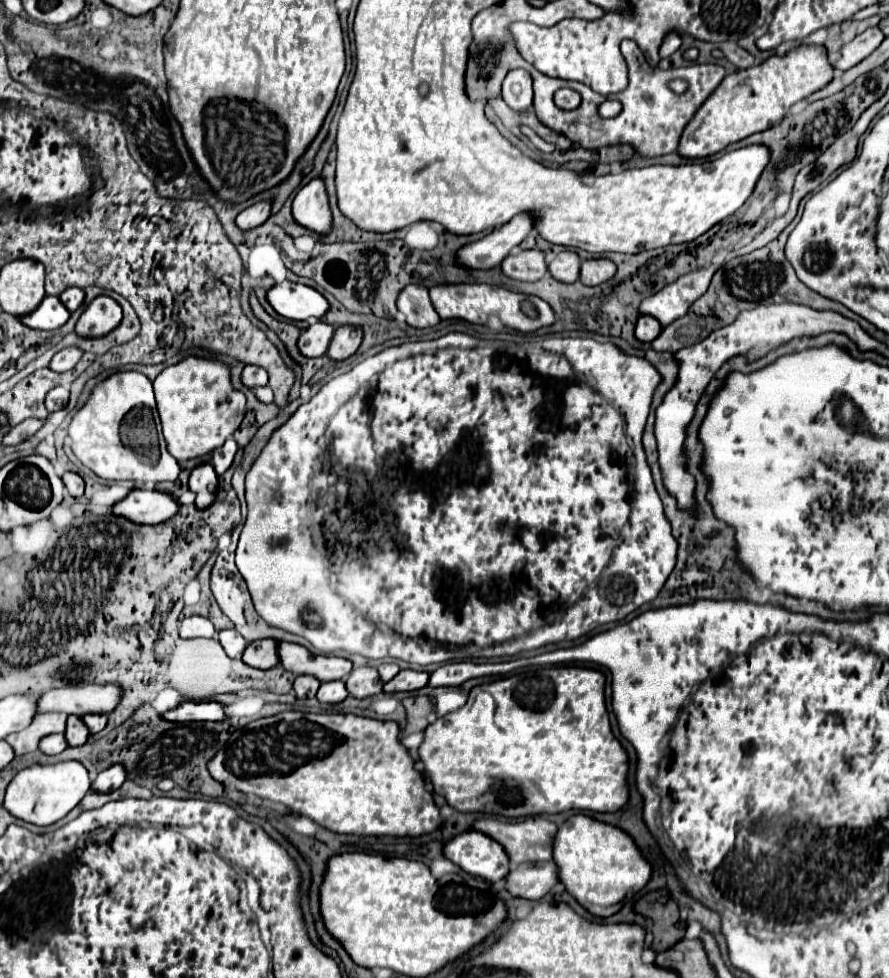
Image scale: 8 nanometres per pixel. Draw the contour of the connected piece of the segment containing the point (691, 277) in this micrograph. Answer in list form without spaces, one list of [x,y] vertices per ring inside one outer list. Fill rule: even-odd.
[[[711,264],[709,268],[701,268],[701,270],[683,274],[673,284],[667,284],[657,294],[645,298],[641,302],[641,314],[649,314],[649,316],[657,318],[663,326],[685,316],[689,306],[707,292],[715,270],[717,270],[717,266]]]

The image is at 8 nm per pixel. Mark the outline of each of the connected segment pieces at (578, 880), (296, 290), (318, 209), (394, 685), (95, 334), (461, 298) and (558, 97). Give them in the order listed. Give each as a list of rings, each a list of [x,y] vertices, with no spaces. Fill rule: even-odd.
[[[573,814],[557,832],[553,860],[561,868],[561,882],[591,914],[607,918],[621,910],[623,900],[631,898],[651,880],[653,868],[641,854],[635,840],[621,828],[595,820],[585,814]]]
[[[281,282],[275,284],[267,292],[269,304],[277,314],[289,320],[307,320],[307,318],[323,318],[329,312],[327,298],[311,286]]]
[[[321,176],[305,184],[293,198],[293,218],[319,234],[327,234],[331,228],[331,208],[327,188]]]
[[[401,670],[389,684],[383,686],[385,692],[393,694],[393,692],[411,692],[411,690],[419,690],[427,684],[429,674],[427,672],[417,672],[417,670]]]
[[[97,296],[77,320],[75,332],[81,338],[101,338],[121,322],[121,306],[109,296]]]
[[[477,282],[475,284],[439,284],[439,286],[433,286],[429,290],[429,296],[431,296],[433,306],[437,306],[437,314],[441,318],[463,318],[463,320],[473,322],[473,324],[485,324],[487,316],[495,314],[495,316],[501,318],[501,322],[505,326],[521,330],[521,332],[531,332],[531,330],[537,330],[537,328],[553,324],[553,310],[551,310],[551,306],[547,302],[543,302],[537,296],[511,292],[511,290],[501,288],[501,286],[477,284]],[[523,300],[531,300],[535,304],[535,308],[537,308],[537,316],[535,318],[529,318],[521,310],[521,302]]]
[[[561,88],[561,90],[555,92],[555,104],[557,104],[559,108],[575,110],[575,108],[579,106],[579,102],[581,102],[579,92],[575,92],[575,90],[571,90],[571,88]]]

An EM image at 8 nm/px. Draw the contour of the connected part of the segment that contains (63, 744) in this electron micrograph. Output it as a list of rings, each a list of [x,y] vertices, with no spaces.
[[[49,734],[45,738],[41,738],[39,742],[39,750],[45,754],[59,754],[67,748],[67,740],[63,734]]]

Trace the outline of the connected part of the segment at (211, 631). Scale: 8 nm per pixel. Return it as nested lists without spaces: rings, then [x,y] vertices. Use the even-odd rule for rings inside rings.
[[[189,616],[183,620],[181,624],[181,630],[179,630],[179,636],[181,638],[213,638],[217,632],[211,624],[209,618],[203,618],[203,616]]]

